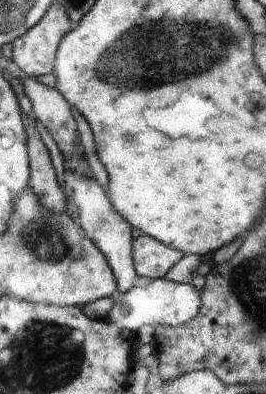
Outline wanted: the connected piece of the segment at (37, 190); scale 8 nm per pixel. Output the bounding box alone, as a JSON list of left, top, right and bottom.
[23,116,65,212]

